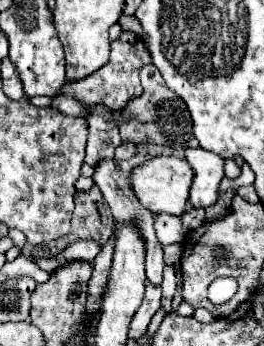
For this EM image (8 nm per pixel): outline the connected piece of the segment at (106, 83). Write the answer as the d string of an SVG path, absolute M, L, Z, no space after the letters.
M123 31L121 37L111 43L111 59L99 71L95 71L95 75L89 75L87 79L83 79L79 83L65 83L61 87L61 93L75 97L77 101L81 101L87 107L105 105L111 111L119 111L125 107L127 101L141 95L139 69L145 63L151 63L151 57L149 57L149 51L147 51L143 39L131 31Z

